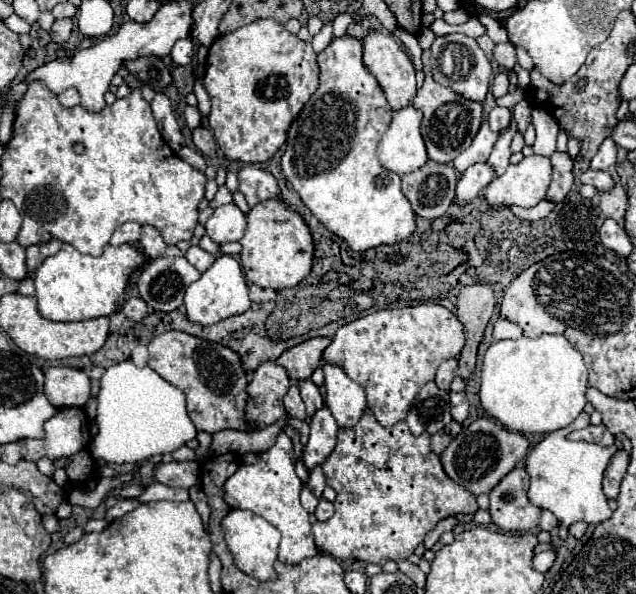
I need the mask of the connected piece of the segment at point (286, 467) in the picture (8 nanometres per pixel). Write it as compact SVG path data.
M281 431L275 445L261 453L259 461L253 465L241 465L225 483L225 501L231 509L249 509L255 515L261 515L271 525L281 531L279 561L295 565L305 557L315 557L319 551L311 533L309 513L299 503L301 481L295 475L295 453L291 439Z

